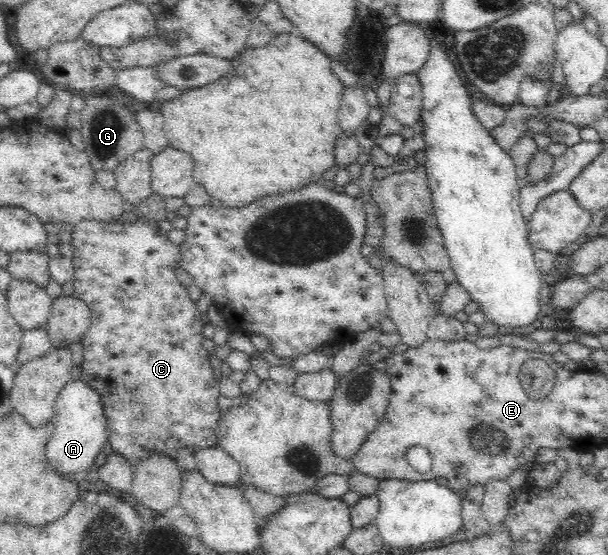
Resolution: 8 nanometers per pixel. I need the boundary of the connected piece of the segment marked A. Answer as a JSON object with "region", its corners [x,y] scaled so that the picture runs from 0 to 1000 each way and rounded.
{"region":[[[132,681],[110,688],[90,719],[87,762],[90,778],[81,786],[76,804],[76,823],[84,834],[86,847],[94,854],[123,854],[130,861],[141,859],[140,852],[153,840],[160,818],[178,795],[176,759],[164,710],[143,695]]]}

